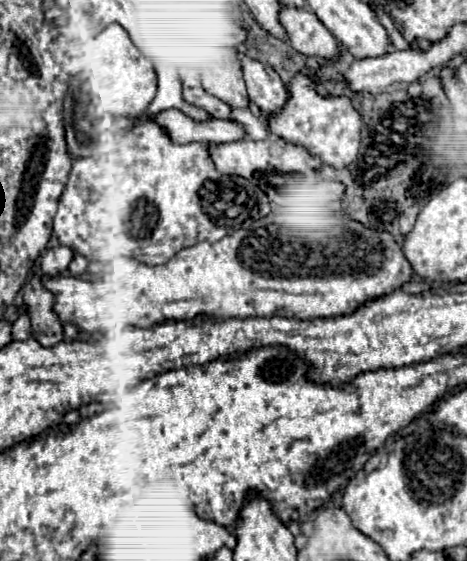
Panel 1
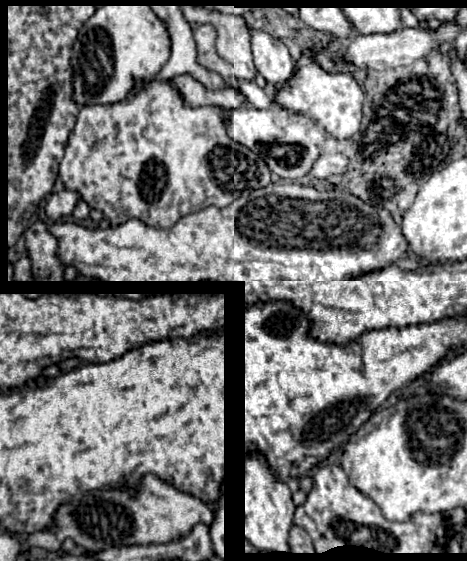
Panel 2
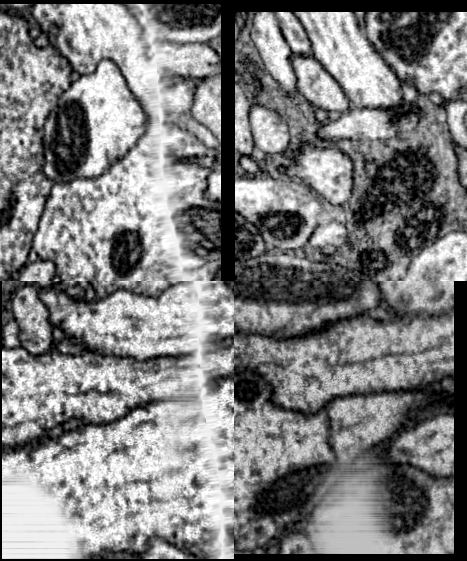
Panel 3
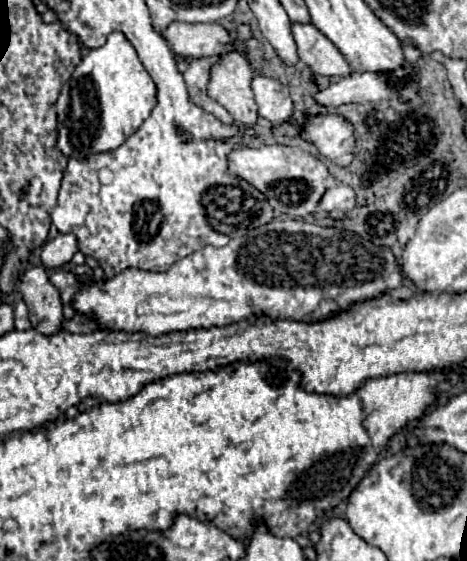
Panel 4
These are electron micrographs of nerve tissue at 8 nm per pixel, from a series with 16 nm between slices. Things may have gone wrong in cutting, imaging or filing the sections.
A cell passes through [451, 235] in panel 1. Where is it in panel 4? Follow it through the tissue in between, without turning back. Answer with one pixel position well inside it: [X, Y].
[465, 241]

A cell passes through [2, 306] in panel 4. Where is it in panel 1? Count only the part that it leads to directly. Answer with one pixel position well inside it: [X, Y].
[1, 333]

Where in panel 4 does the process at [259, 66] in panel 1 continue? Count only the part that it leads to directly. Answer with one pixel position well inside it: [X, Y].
[275, 105]

